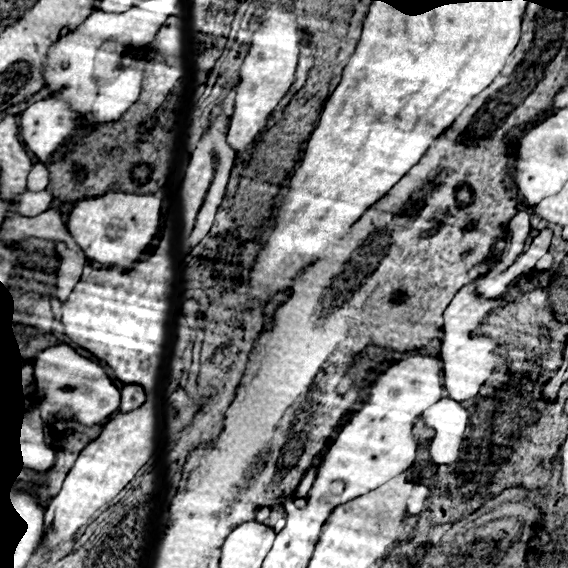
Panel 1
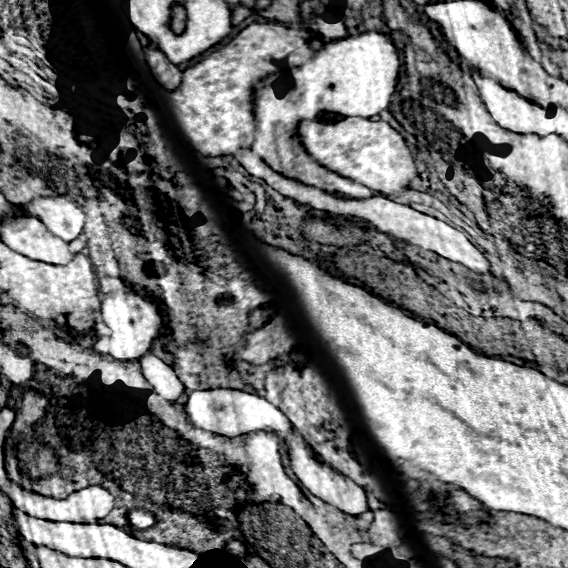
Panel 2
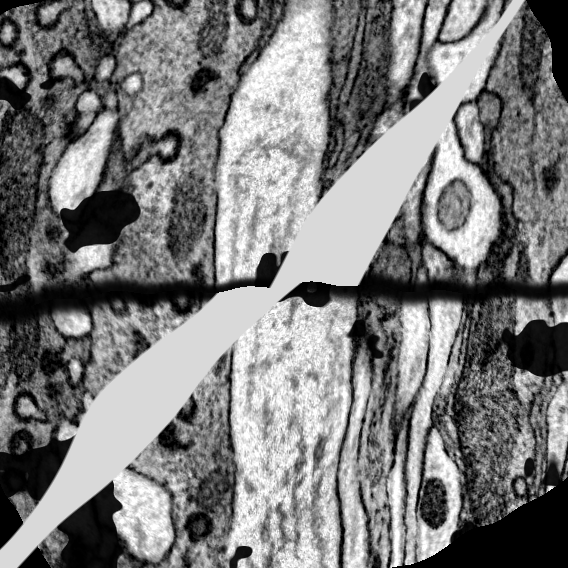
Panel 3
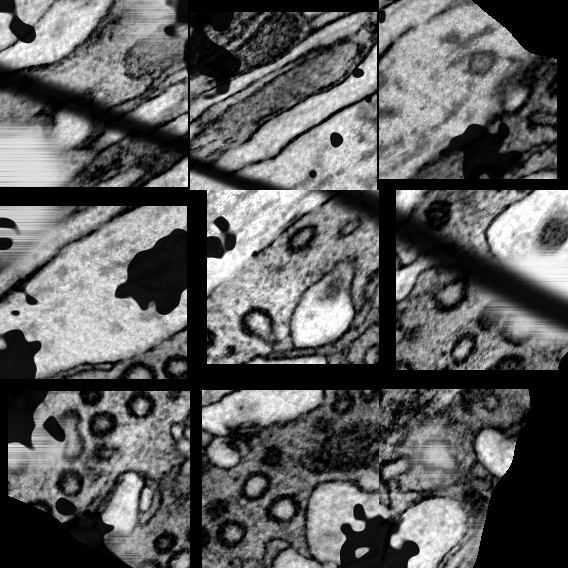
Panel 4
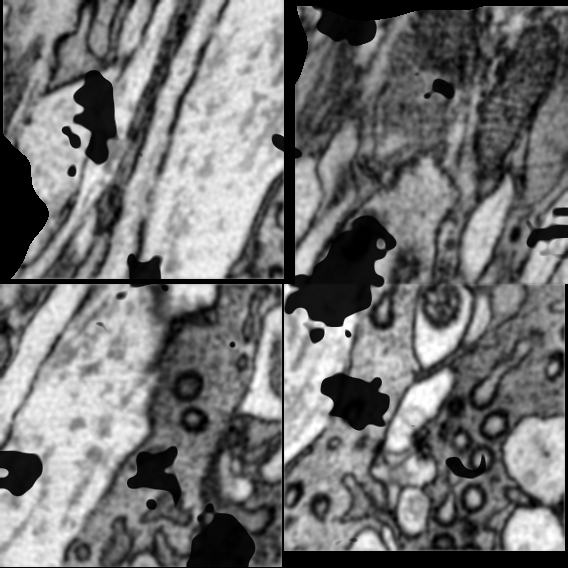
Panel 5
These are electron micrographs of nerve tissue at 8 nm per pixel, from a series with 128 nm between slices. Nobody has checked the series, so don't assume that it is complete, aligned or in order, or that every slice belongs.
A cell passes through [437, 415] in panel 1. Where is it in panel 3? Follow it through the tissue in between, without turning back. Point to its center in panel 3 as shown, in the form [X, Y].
[72, 184]

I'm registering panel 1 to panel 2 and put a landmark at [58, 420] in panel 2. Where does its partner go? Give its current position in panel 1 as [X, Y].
[467, 512]

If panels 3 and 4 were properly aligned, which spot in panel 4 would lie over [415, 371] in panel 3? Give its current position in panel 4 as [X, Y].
[262, 84]

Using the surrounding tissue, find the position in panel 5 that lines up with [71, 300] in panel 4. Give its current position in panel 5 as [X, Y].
[226, 140]

